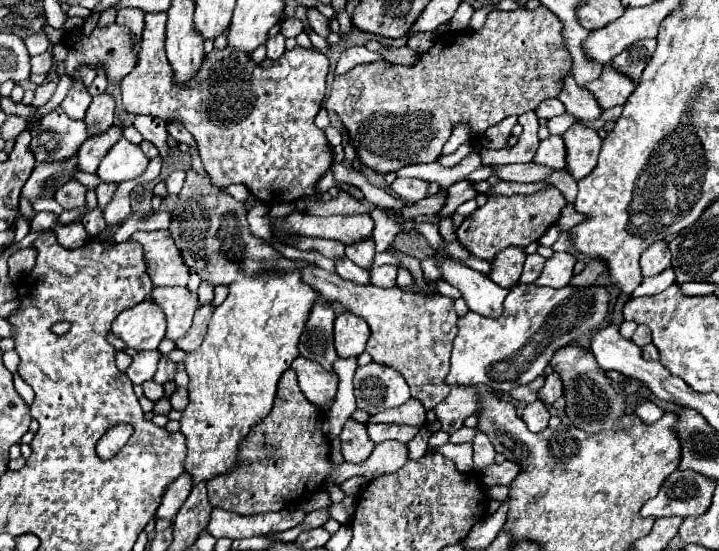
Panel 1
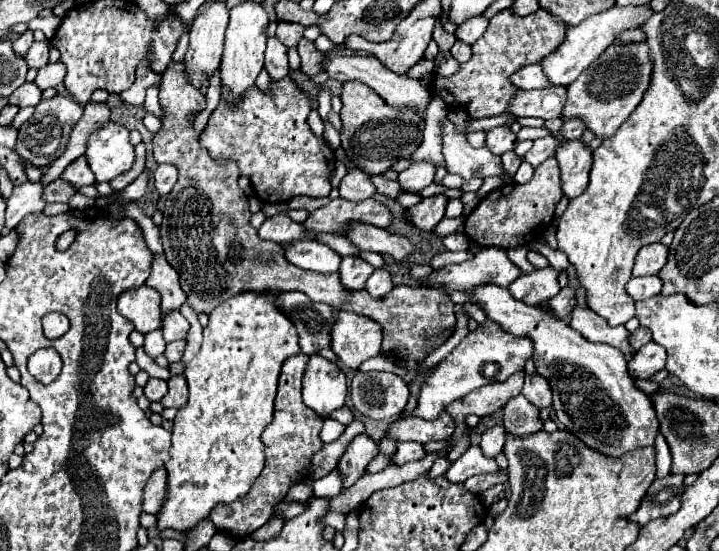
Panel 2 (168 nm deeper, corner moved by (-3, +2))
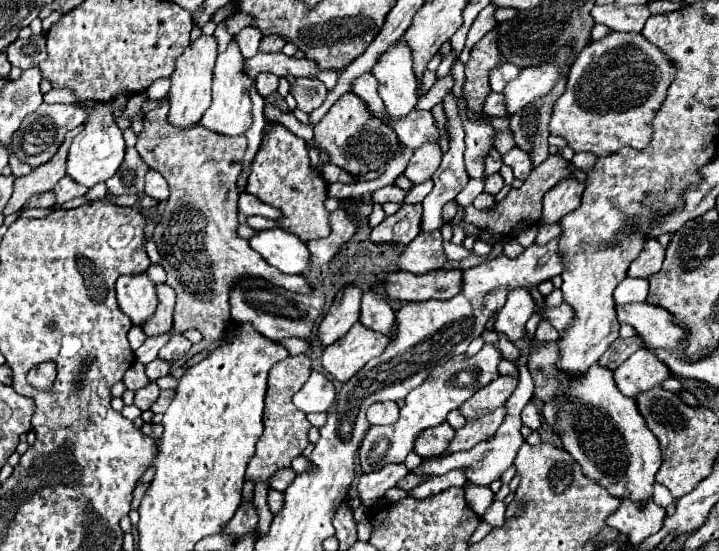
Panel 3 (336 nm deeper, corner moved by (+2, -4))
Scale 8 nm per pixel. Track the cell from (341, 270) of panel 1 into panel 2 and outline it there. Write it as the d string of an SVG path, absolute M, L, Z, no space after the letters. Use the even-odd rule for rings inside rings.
M299 237L289 245L283 245L283 251L289 263L317 273L335 273L341 265L341 257L329 245L309 237Z

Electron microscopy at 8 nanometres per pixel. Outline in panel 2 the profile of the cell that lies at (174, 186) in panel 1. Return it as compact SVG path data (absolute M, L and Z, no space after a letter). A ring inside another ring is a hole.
M159 165L153 179L155 179L155 189L159 191L159 195L167 195L173 189L175 181L177 181L175 167L171 167L171 165Z

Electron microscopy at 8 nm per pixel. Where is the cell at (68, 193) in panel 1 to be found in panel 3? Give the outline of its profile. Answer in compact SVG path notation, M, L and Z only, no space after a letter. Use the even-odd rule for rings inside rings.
M48 191L48 193L42 193L42 195L30 197L24 207L28 209L28 207L54 207L54 205L56 205L56 197L54 197L52 191Z

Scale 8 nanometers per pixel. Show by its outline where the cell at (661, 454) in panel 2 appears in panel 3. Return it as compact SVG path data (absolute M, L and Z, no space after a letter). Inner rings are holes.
M660 483L654 485L654 495L652 495L652 499L654 499L656 503L660 503L662 507L666 507L666 505L670 505L670 503L674 501L672 493L668 491L668 487L664 487L664 485L660 485Z

